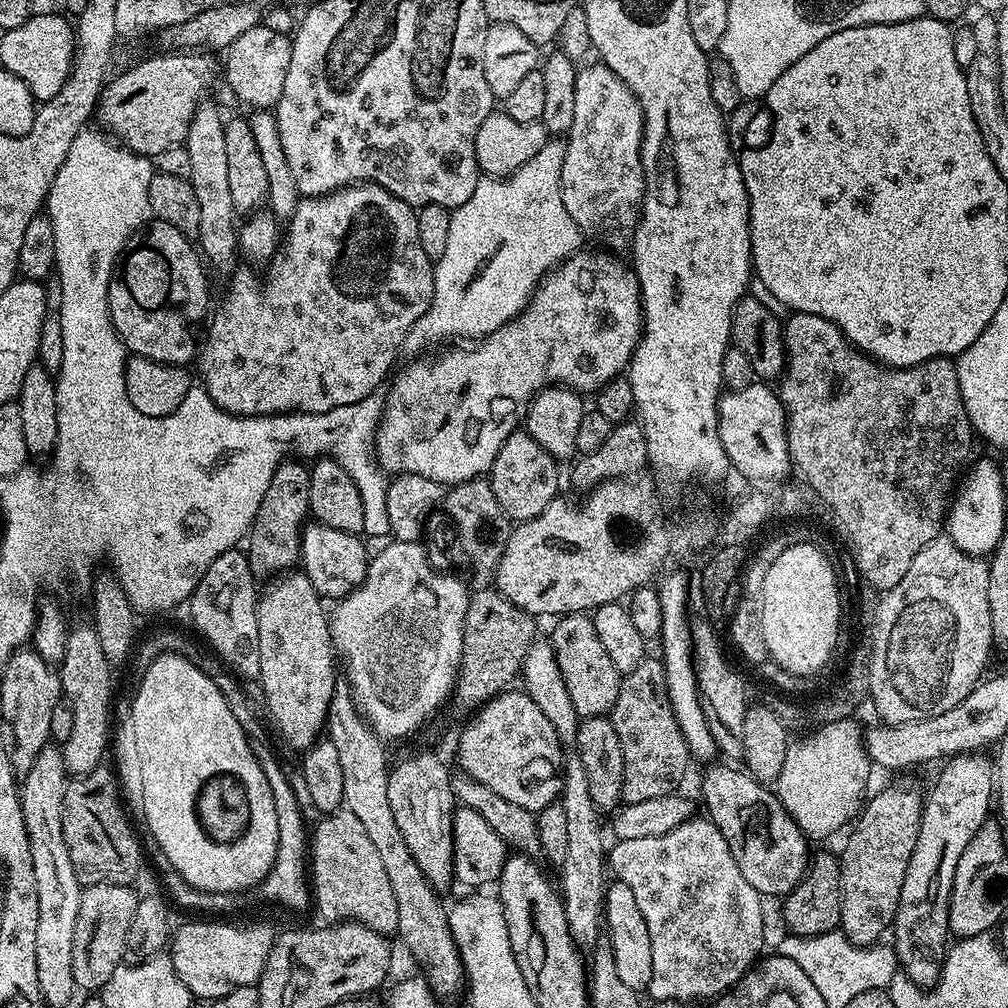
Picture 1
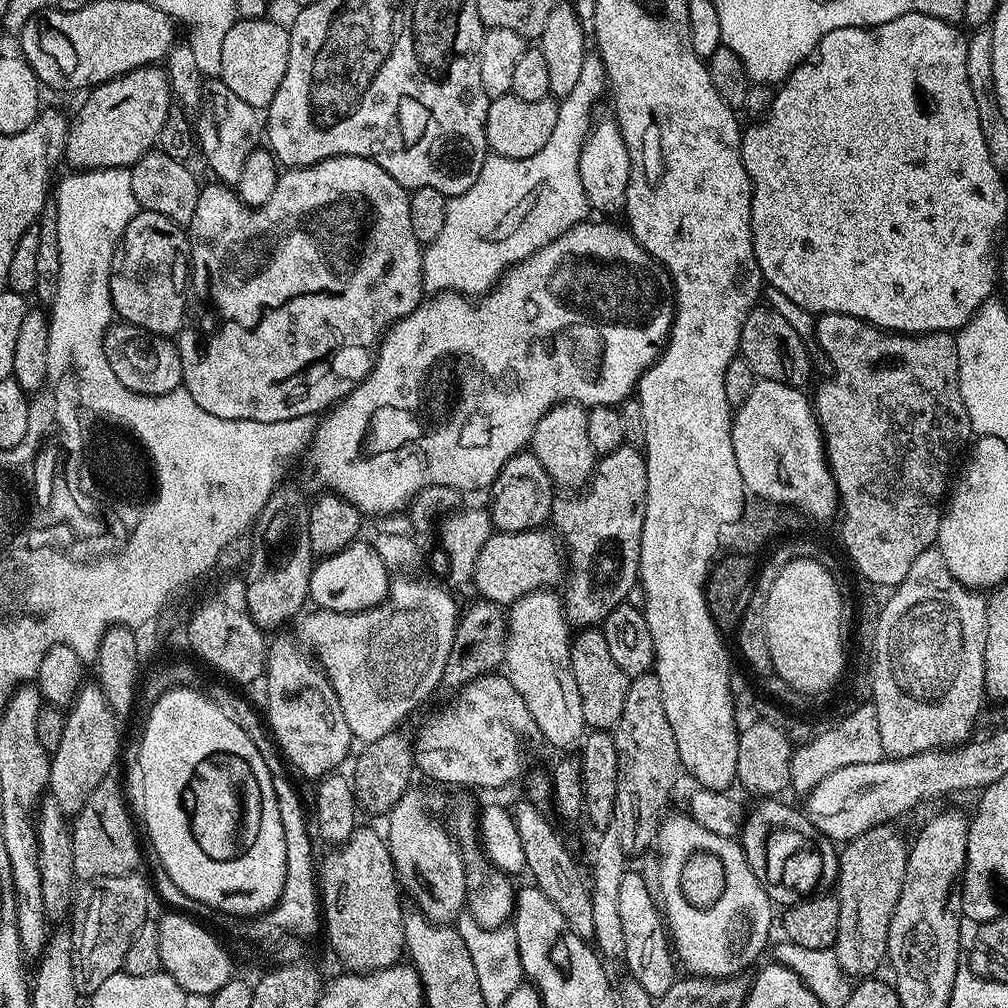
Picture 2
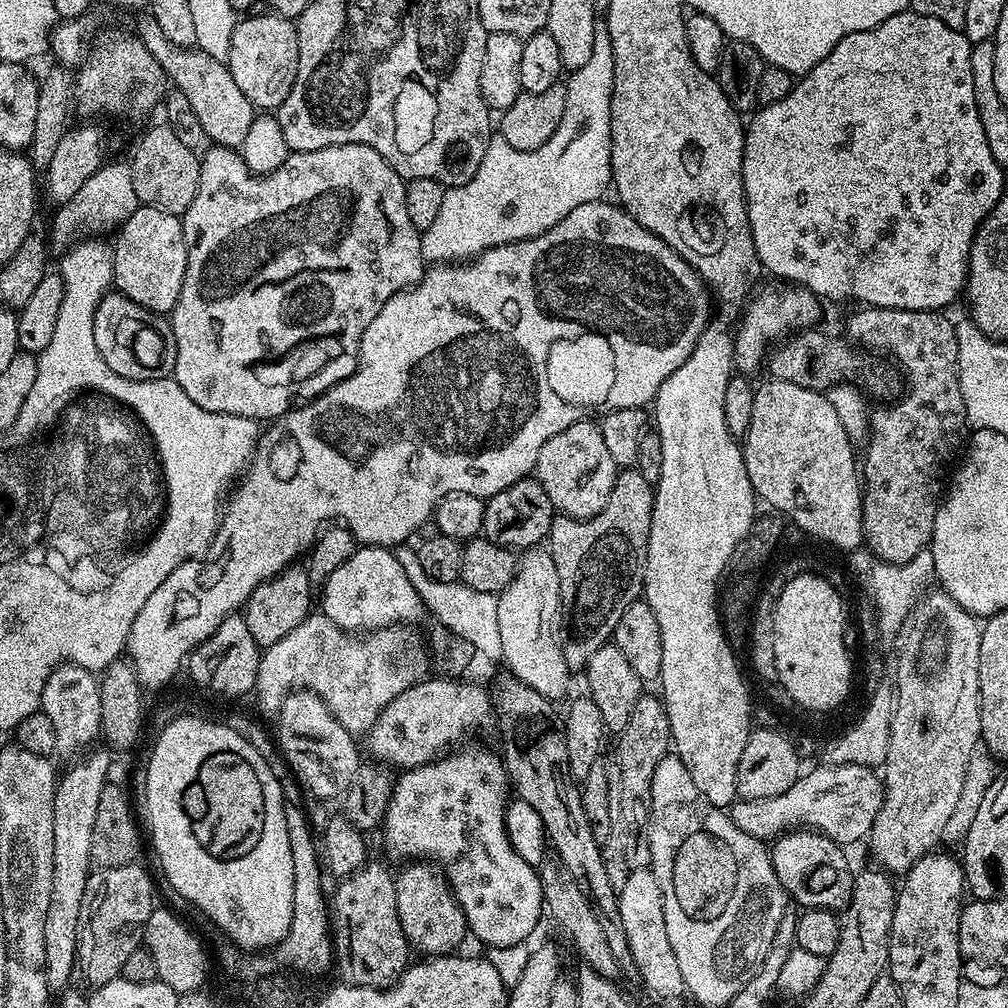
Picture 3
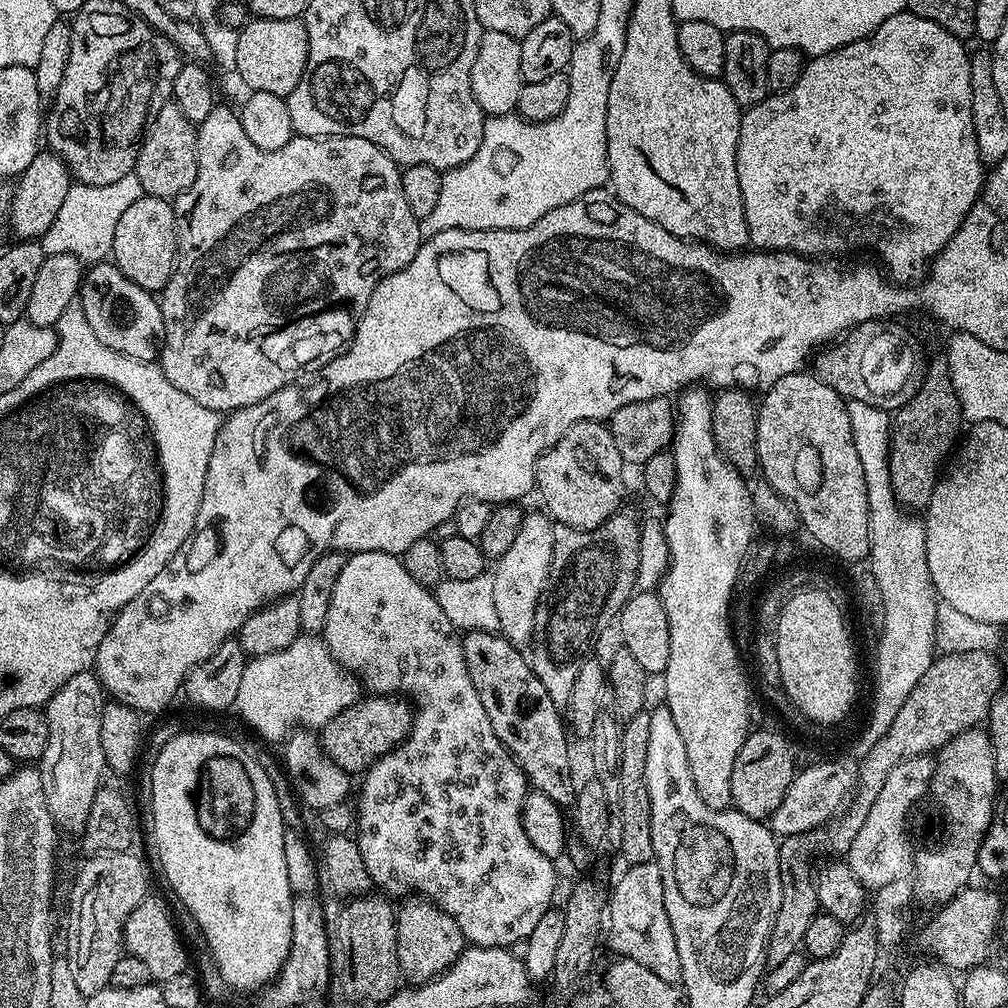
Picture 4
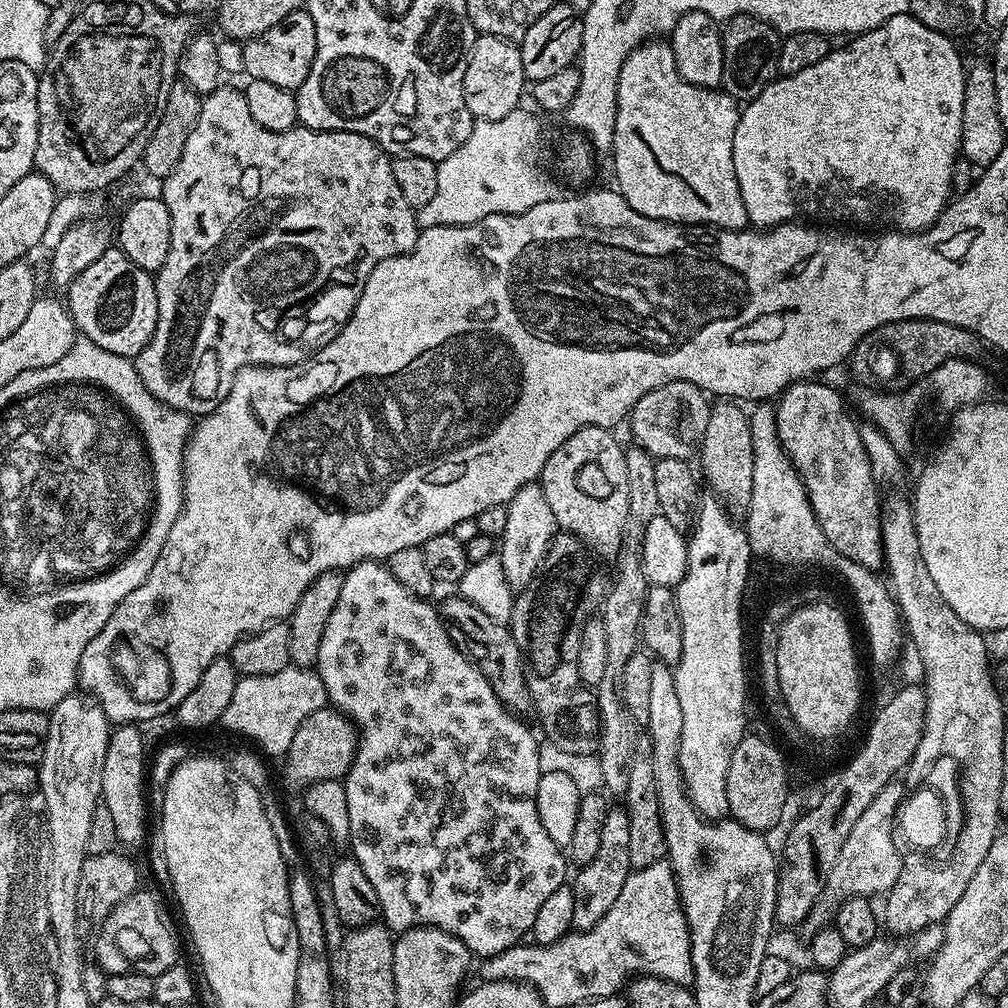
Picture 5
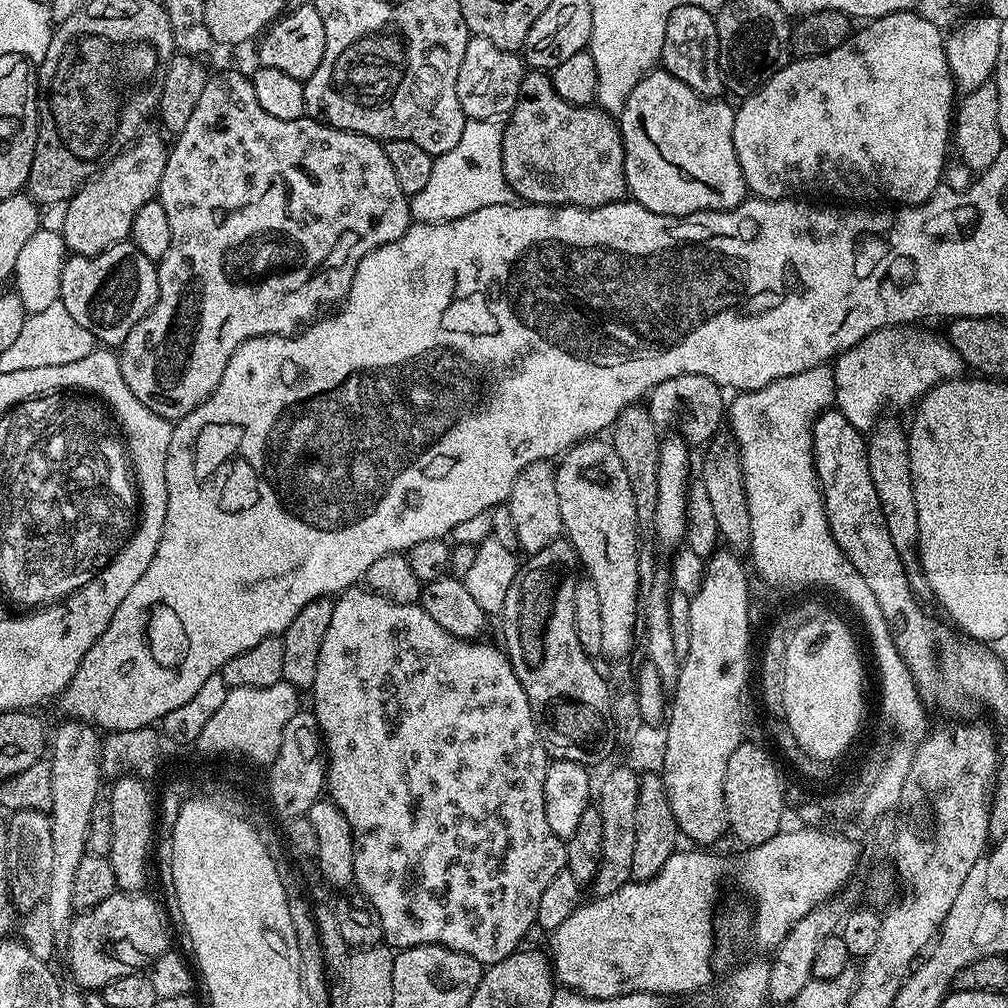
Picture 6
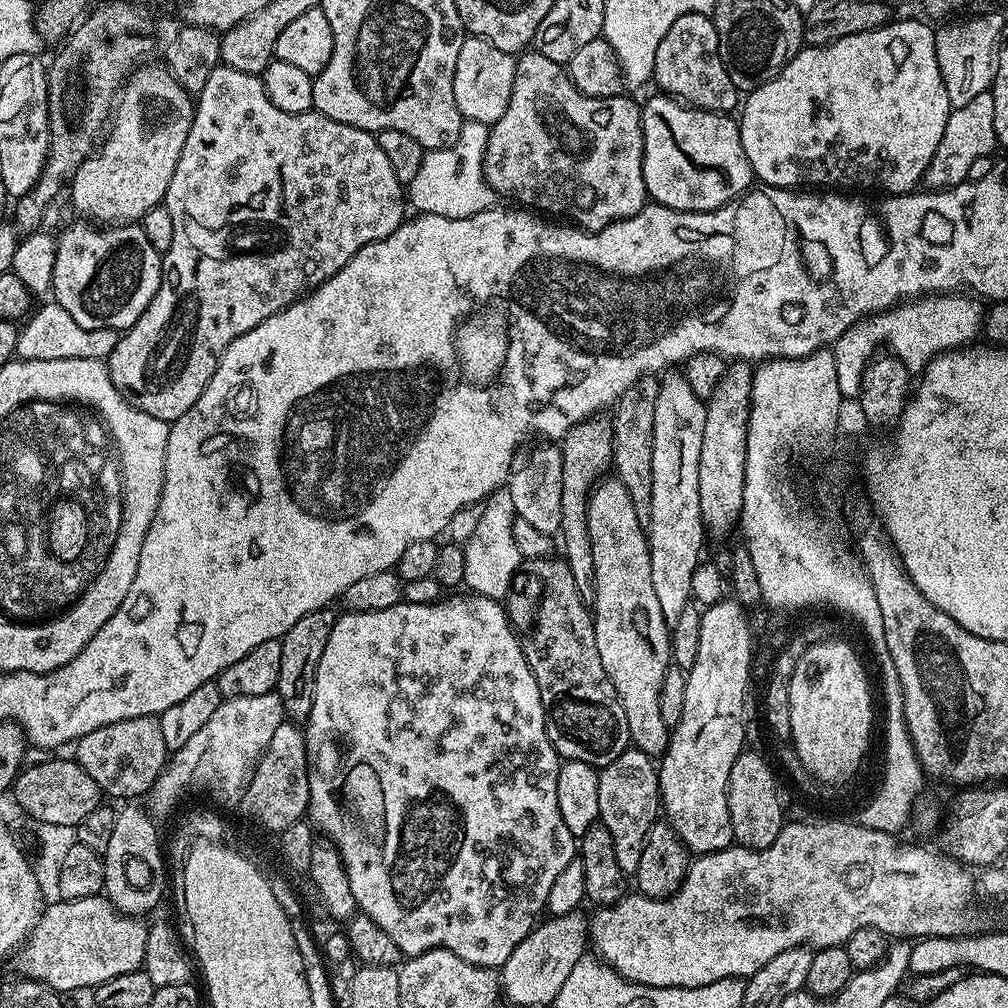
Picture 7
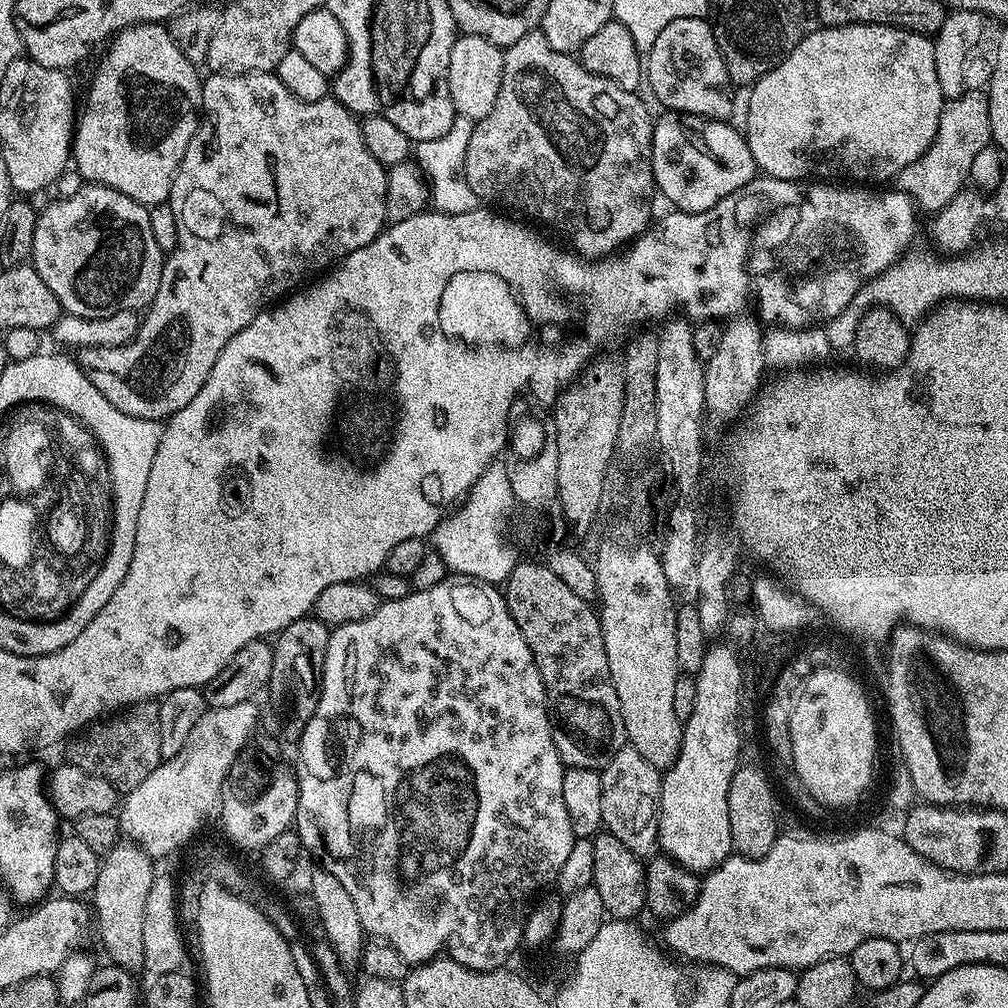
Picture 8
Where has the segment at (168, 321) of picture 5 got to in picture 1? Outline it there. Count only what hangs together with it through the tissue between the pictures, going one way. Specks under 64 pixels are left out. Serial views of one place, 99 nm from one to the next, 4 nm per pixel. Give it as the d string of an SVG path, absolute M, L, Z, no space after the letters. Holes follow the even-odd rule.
M353 182L347 188L337 188L335 192L328 192L324 196L301 199L286 224L288 241L284 244L284 256L276 254L271 257L264 285L260 285L259 278L248 268L241 272L233 271L230 276L232 281L228 284L229 296L221 302L220 313L211 317L213 320L208 328L208 337L202 340L202 347L198 352L198 380L210 394L212 401L223 412L233 412L235 416L275 416L293 412L325 412L338 406L350 406L350 402L362 402L362 398L373 395L377 391L376 387L384 379L384 383L389 379L393 371L392 363L395 362L396 355L401 355L408 333L432 305L434 264L428 259L426 250L422 250L422 241L418 239L416 213L417 209L402 202L402 198L390 194L382 186L367 182Z

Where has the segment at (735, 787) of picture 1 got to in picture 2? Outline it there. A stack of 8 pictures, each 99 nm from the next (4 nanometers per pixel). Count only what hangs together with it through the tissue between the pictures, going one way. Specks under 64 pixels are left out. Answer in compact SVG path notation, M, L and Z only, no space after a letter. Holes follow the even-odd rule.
M780 798L761 799L757 803L760 805L743 817L738 843L746 854L750 870L754 870L758 882L762 882L765 888L775 889L775 884L781 880L786 887L793 888L797 892L795 895L800 898L807 898L816 893L824 894L835 889L840 878L840 852L837 845L817 830L801 809L799 812L782 801Z

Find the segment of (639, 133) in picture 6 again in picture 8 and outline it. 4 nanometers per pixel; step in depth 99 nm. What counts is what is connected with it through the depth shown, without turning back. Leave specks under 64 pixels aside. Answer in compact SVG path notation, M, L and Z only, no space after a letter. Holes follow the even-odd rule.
M661 111L652 126L652 178L655 187L681 212L705 212L722 198L757 179L758 169L745 133L722 120Z

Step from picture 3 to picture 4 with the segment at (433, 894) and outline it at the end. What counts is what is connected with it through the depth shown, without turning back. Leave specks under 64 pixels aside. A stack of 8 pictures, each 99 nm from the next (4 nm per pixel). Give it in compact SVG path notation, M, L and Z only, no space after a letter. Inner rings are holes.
M412 898L399 905L396 913L396 949L403 979L419 986L435 980L464 953L466 941L458 922L438 905L423 898Z

